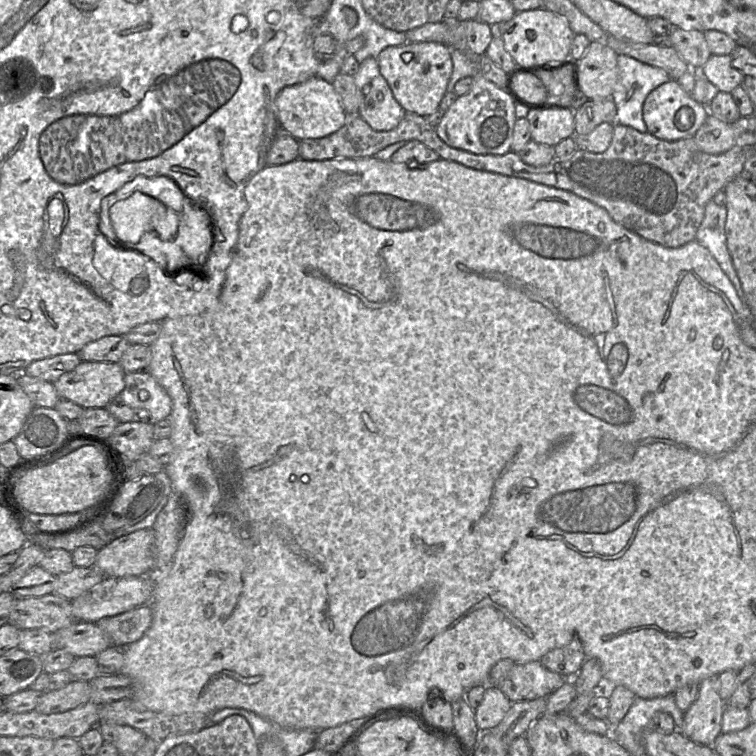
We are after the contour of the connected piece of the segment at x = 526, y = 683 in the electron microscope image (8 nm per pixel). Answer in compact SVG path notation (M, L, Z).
M540 661L516 664L497 687L512 702L548 697L568 679L546 669Z

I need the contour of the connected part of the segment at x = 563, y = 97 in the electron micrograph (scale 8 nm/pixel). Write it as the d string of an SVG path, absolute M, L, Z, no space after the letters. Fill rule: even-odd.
M570 66L555 70L538 70L533 73L545 85L546 102L552 107L570 108L576 91Z

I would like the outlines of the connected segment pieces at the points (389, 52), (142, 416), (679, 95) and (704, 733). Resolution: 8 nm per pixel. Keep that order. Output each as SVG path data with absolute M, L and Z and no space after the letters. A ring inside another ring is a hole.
M407 42L380 52L377 57L379 71L406 112L426 117L438 109L452 74L450 52L448 46L437 42Z
M148 371L125 373L125 387L105 407L119 423L155 424L172 411L172 400Z
M675 79L653 89L643 103L643 120L648 132L667 141L693 137L709 113L708 107L689 96Z
M719 675L704 679L699 684L697 699L684 713L680 732L704 746L712 747L722 733L721 723L726 701L720 697L719 689Z

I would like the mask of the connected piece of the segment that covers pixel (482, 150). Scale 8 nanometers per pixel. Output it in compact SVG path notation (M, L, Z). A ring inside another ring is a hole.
M480 70L472 77L471 89L458 96L435 127L439 138L447 145L474 154L504 155L511 151L516 121L516 102L503 90L483 77Z

